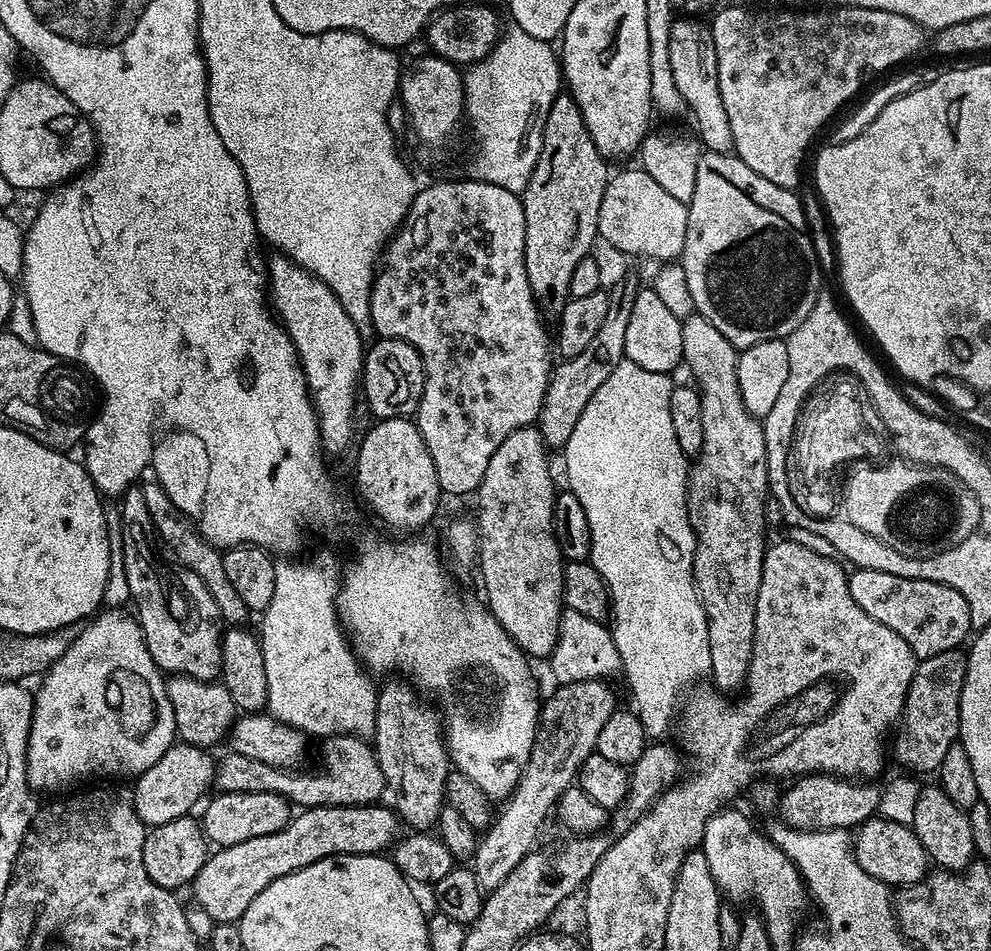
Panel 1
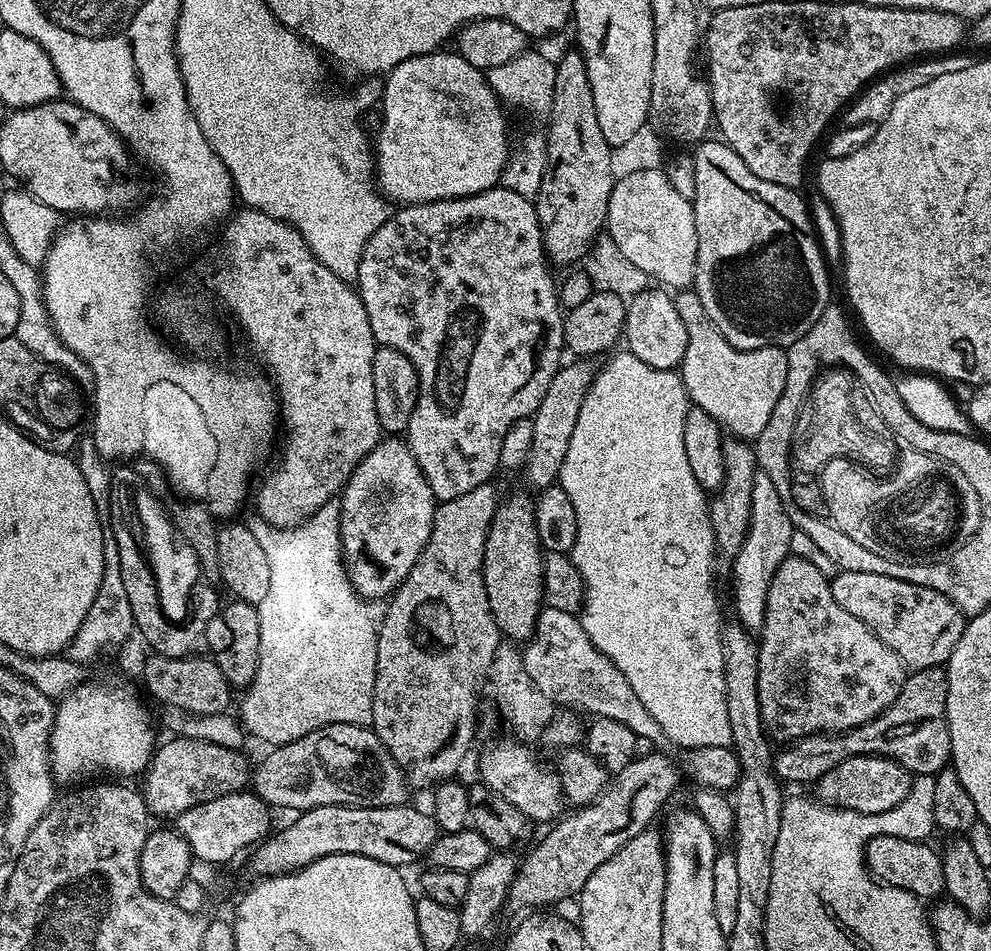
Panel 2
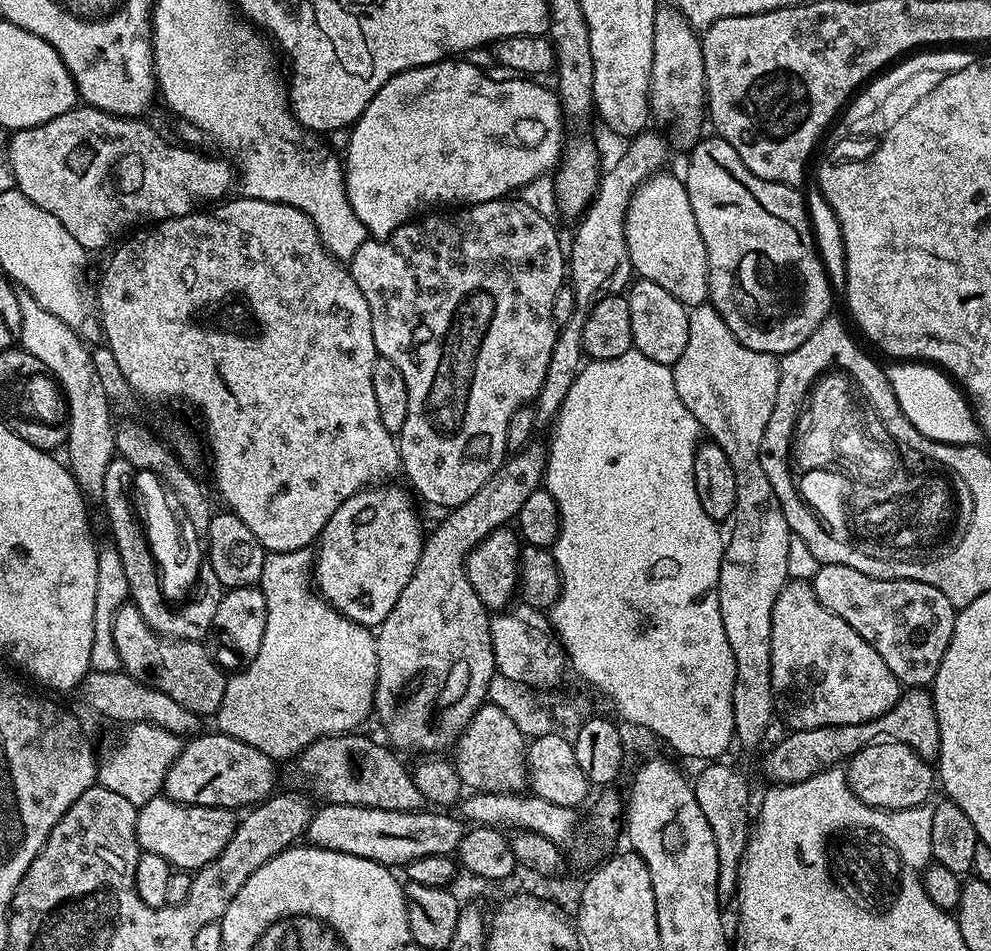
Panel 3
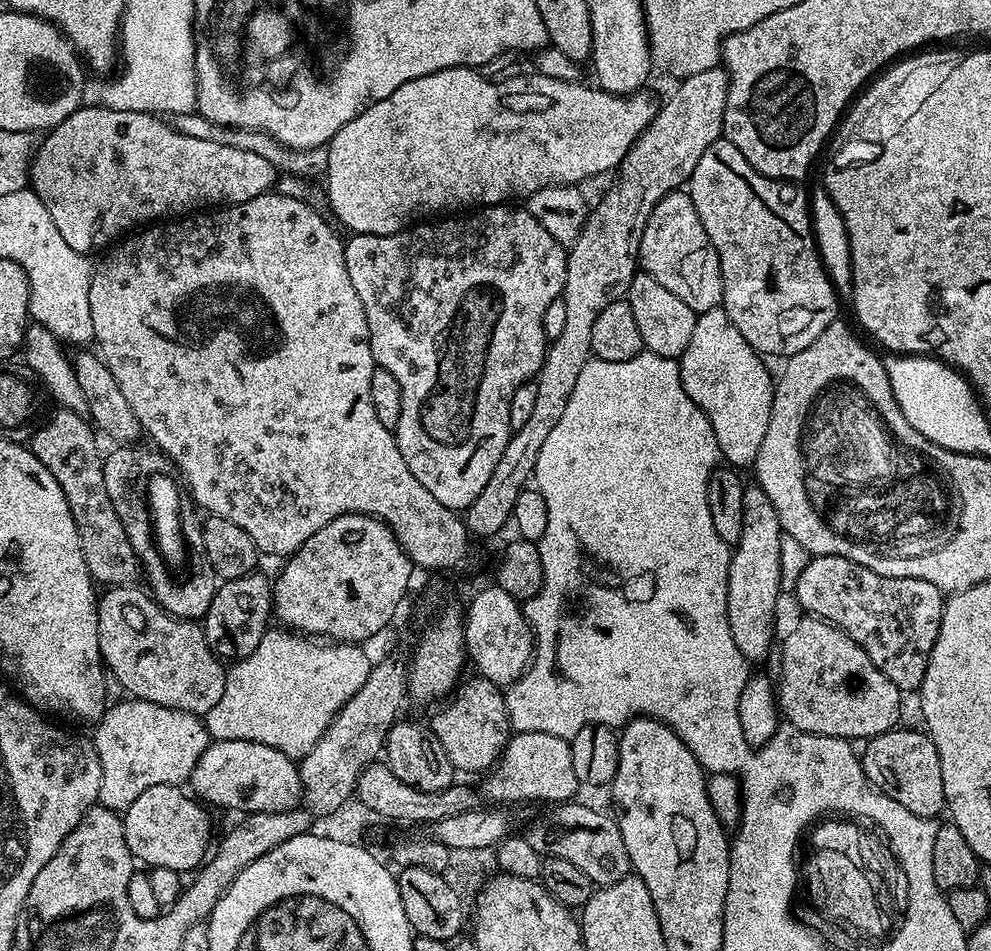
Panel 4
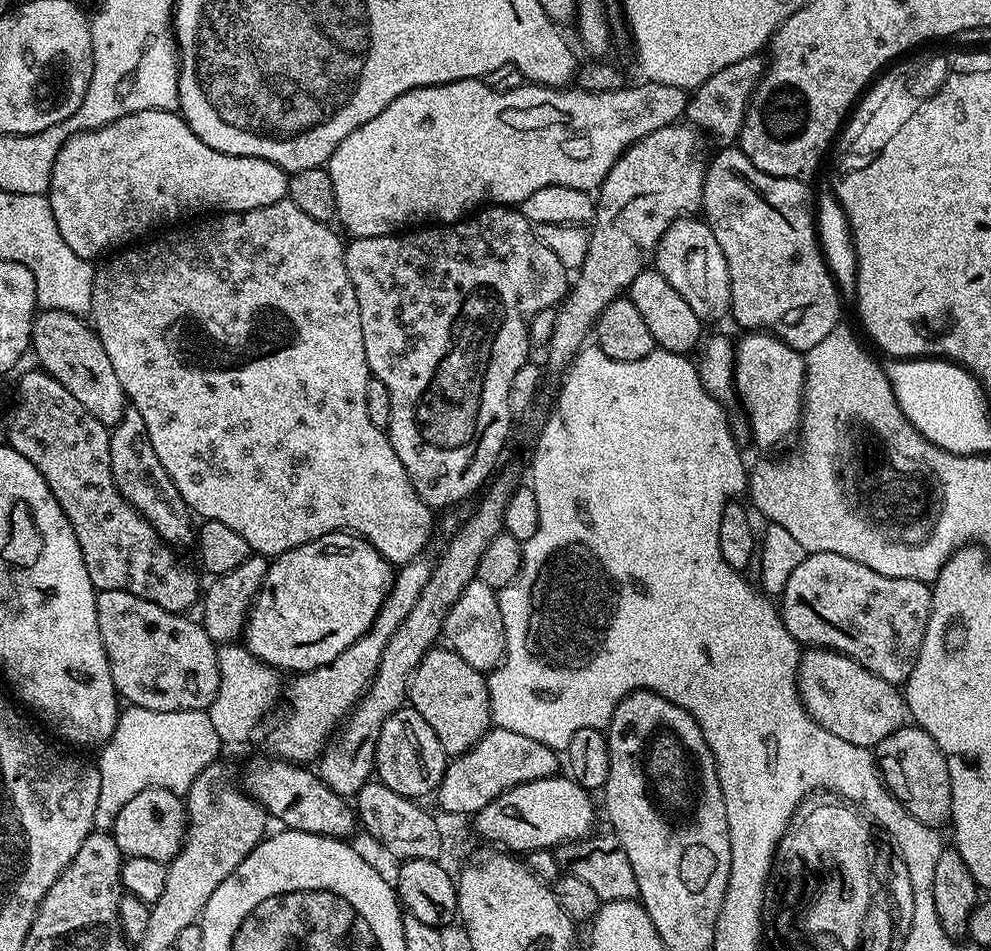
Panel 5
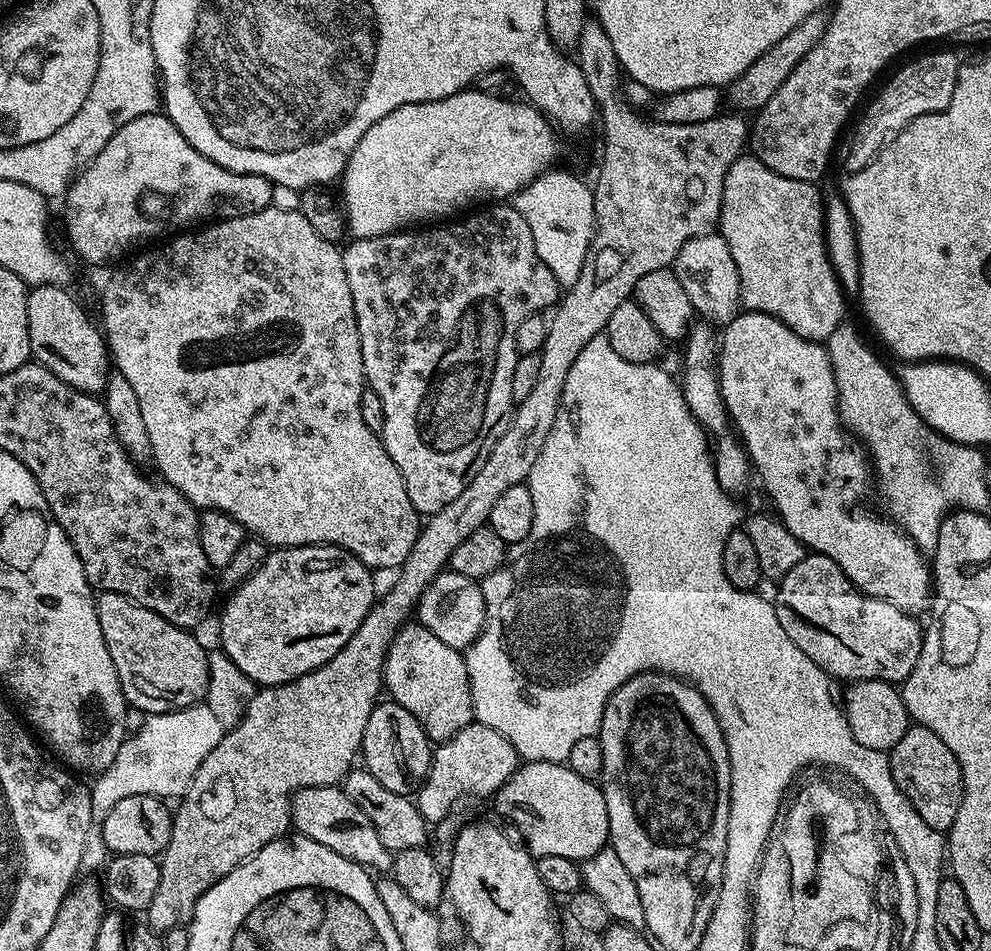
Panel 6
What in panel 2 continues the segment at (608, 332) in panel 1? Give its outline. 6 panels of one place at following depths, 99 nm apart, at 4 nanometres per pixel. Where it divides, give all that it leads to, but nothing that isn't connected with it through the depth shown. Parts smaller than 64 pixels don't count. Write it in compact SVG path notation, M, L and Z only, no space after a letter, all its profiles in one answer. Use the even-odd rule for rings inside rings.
M576 358L571 361L573 364L565 363L550 378L550 387L546 390L546 398L542 398L542 406L531 416L534 426L534 442L530 442L530 454L526 454L526 462L522 469L522 475L533 484L536 490L549 488L551 484L557 483L562 462L566 462L566 449L570 446L570 434L574 434L574 425L578 422L578 410L582 410L582 402L592 385L592 379L596 377L598 368L595 363L589 362L584 358Z

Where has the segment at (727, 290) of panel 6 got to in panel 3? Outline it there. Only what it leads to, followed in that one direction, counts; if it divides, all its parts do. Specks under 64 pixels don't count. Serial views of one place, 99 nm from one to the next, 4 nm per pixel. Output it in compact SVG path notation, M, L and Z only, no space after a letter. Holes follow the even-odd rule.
M668 170L655 176L649 176L630 198L630 206L626 210L624 223L626 246L630 254L633 273L641 280L658 282L662 290L670 290L674 298L685 304L703 304L708 299L708 259L706 258L706 242L702 242L702 234L698 230L698 222L694 222L694 210L690 210L690 198L686 194L686 186L679 175L671 176Z

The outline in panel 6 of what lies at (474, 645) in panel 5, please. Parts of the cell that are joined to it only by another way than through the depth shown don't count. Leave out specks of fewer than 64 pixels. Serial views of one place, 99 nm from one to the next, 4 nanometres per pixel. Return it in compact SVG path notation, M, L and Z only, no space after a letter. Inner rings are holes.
M445 570L437 574L430 586L426 586L426 590L420 595L420 601L416 603L414 616L423 628L434 634L434 638L446 642L446 646L467 650L478 638L484 625L486 602L482 598L482 590L477 581Z

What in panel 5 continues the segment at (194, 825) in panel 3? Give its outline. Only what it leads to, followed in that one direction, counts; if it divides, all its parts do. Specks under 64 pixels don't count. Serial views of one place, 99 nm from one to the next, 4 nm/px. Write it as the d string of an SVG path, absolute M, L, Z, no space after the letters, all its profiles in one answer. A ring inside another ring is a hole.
M156 787L142 790L122 807L110 834L125 857L154 858L154 862L167 864L180 852L187 832L188 809L185 801L168 789Z

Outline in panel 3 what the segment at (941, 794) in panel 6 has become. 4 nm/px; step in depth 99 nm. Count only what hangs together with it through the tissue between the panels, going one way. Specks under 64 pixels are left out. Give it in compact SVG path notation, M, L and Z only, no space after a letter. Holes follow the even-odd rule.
M875 744L866 746L854 754L846 768L848 784L856 797L871 808L899 810L919 808L934 788L934 768L929 761L923 760L910 746L901 744Z

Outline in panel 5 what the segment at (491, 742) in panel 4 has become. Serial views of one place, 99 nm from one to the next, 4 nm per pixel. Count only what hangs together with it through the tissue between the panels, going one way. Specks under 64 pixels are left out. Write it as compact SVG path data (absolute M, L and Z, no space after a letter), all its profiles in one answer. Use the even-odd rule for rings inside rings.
M434 646L424 655L408 684L407 703L426 718L430 730L438 734L438 742L442 742L442 750L452 758L469 752L493 727L485 673L447 646Z

